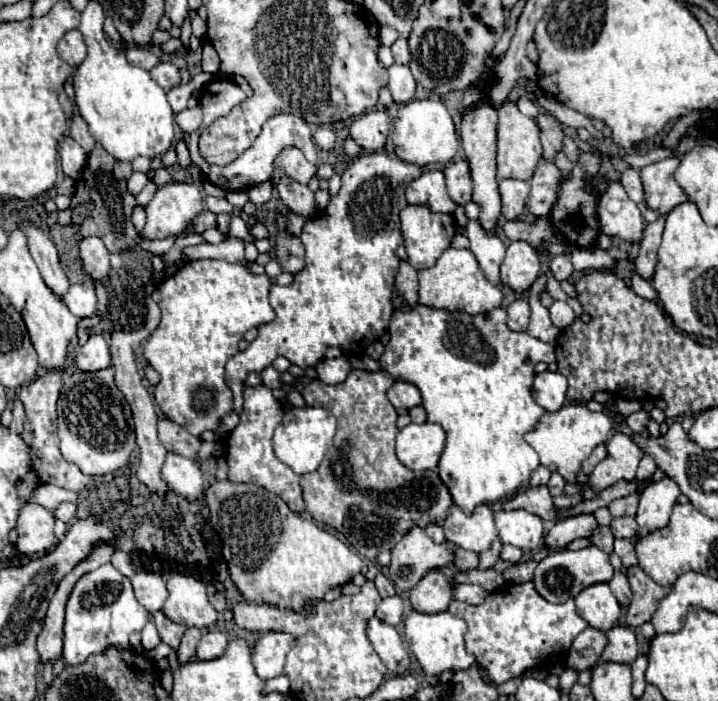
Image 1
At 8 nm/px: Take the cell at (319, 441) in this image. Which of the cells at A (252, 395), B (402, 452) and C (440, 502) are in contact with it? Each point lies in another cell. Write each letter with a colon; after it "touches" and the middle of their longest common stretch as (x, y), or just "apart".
A: touches (275, 452)
B: apart
C: touches (333, 436)

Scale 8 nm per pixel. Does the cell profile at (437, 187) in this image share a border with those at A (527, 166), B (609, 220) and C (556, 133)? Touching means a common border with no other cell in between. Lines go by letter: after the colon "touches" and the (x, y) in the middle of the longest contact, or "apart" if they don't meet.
A: apart
B: apart
C: apart

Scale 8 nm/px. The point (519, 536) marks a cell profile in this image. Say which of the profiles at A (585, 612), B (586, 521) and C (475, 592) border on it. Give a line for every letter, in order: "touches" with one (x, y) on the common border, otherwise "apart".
A: apart
B: touches (543, 536)
C: apart

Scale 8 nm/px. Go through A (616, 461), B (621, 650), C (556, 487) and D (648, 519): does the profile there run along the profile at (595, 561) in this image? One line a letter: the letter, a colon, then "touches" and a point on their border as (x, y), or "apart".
A: apart
B: apart
C: apart
D: apart

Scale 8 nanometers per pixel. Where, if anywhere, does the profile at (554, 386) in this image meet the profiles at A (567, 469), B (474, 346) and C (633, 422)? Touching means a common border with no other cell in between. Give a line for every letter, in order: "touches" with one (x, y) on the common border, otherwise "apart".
A: touches (556, 409)
B: touches (533, 396)
C: apart

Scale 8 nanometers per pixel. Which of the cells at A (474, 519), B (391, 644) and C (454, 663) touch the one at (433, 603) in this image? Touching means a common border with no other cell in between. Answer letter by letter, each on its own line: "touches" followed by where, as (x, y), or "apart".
A: apart
B: apart
C: touches (428, 613)

